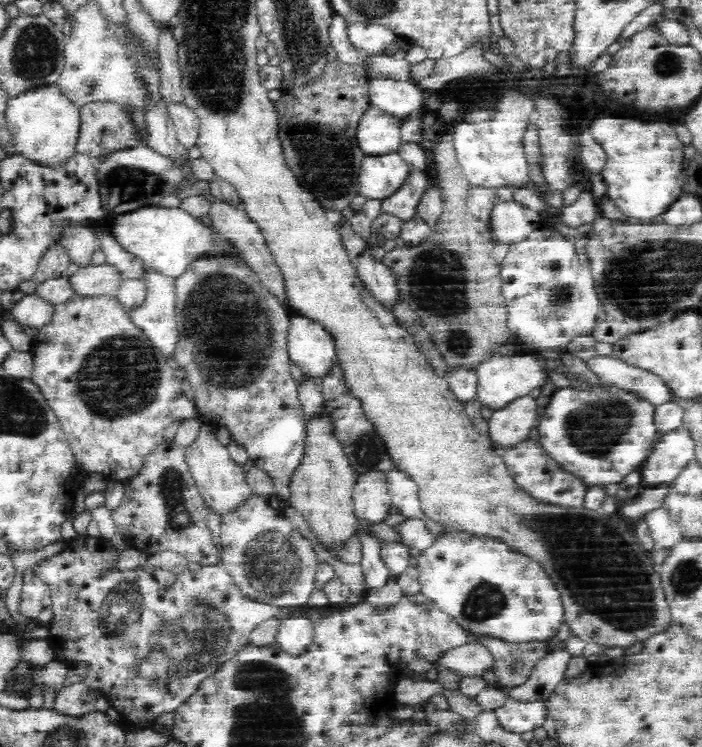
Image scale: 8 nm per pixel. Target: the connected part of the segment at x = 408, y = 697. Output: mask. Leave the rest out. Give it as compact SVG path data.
M401 675L396 686L394 701L400 703L403 707L411 706L429 699L431 696L434 696L434 694L440 694L444 692L444 690L445 688L442 682L437 678L431 681L427 678L416 681L404 678Z

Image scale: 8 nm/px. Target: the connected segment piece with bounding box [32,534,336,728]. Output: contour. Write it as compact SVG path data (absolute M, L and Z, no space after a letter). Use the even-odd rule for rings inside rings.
M76 535L70 543L61 550L61 552L54 554L48 558L42 558L38 564L32 567L35 575L49 587L51 595L51 607L52 607L52 619L47 624L50 634L46 638L49 642L50 648L54 651L55 658L58 659L64 666L72 668L72 670L82 670L82 674L78 676L78 682L83 682L88 688L97 691L100 695L103 695L108 699L110 706L118 710L122 716L123 723L131 726L138 726L140 728L150 728L154 719L163 712L174 712L188 696L190 692L194 692L200 684L200 680L208 678L222 662L230 660L236 652L240 652L244 646L246 646L246 636L250 634L250 630L254 630L260 623L267 620L274 619L282 623L288 618L296 618L301 616L309 620L313 626L320 621L327 619L332 615L336 608L332 606L326 607L277 607L271 604L262 604L260 601L250 600L247 596L242 595L242 592L235 584L235 580L232 575L221 565L216 566L204 566L199 567L196 570L190 570L188 568L181 570L175 574L176 580L172 582L171 588L162 588L158 581L154 578L154 575L142 567L136 567L135 569L120 571L114 568L107 576L100 577L98 574L102 572L104 568L110 568L110 566L116 566L118 560L118 551L116 547L112 545L112 541L105 539L104 537L95 537L86 535Z

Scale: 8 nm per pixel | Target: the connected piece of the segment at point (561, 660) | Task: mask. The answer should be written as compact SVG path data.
M561 646L548 650L534 663L526 682L512 687L509 694L522 701L547 700L559 682L564 681L565 670L571 657Z

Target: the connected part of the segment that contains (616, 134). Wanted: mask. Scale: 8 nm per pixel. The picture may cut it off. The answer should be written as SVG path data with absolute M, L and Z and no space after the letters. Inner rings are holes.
M605 113L597 114L597 116L596 120L591 123L589 132L599 141L607 156L601 170L607 196L614 200L615 205L628 219L642 224L657 222L658 220L654 220L654 218L660 218L661 214L664 214L682 196L682 186L686 182L684 164L682 164L682 158L684 158L682 154L684 154L685 148L682 142L670 126L664 122L648 124L646 120L618 118L614 114Z

